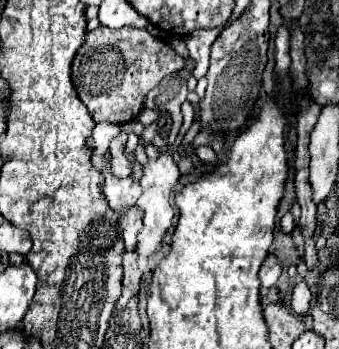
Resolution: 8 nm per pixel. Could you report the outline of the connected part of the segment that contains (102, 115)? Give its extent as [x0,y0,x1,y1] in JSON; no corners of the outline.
[72,26,184,124]

